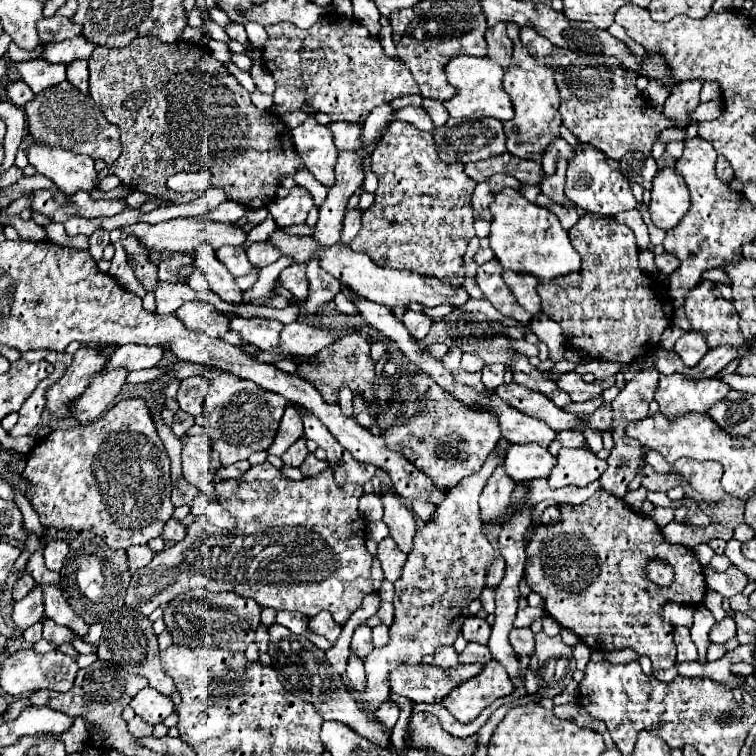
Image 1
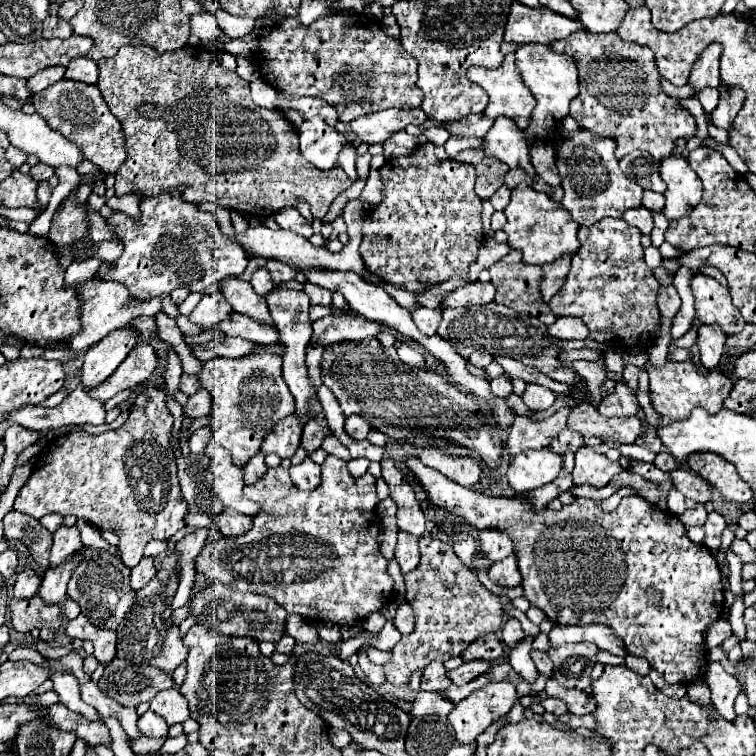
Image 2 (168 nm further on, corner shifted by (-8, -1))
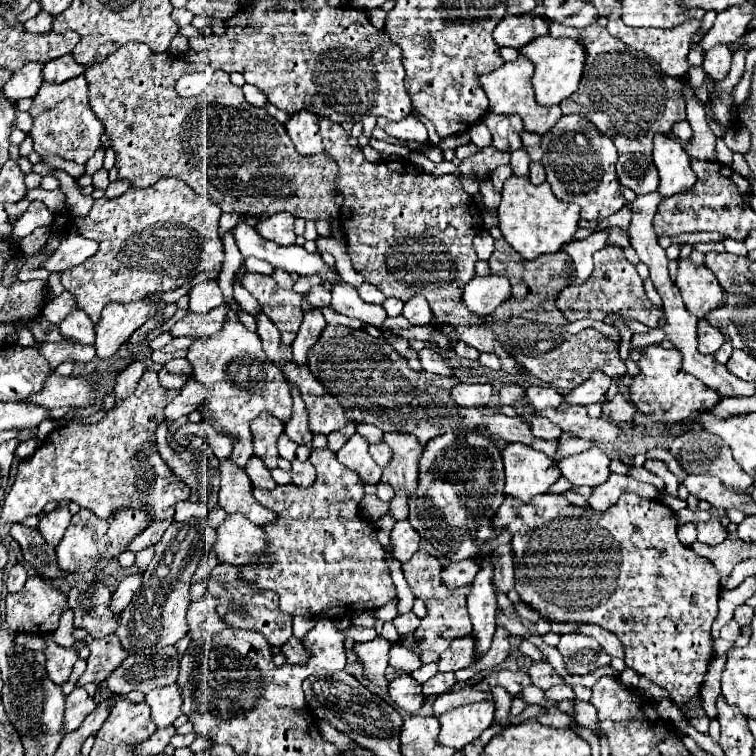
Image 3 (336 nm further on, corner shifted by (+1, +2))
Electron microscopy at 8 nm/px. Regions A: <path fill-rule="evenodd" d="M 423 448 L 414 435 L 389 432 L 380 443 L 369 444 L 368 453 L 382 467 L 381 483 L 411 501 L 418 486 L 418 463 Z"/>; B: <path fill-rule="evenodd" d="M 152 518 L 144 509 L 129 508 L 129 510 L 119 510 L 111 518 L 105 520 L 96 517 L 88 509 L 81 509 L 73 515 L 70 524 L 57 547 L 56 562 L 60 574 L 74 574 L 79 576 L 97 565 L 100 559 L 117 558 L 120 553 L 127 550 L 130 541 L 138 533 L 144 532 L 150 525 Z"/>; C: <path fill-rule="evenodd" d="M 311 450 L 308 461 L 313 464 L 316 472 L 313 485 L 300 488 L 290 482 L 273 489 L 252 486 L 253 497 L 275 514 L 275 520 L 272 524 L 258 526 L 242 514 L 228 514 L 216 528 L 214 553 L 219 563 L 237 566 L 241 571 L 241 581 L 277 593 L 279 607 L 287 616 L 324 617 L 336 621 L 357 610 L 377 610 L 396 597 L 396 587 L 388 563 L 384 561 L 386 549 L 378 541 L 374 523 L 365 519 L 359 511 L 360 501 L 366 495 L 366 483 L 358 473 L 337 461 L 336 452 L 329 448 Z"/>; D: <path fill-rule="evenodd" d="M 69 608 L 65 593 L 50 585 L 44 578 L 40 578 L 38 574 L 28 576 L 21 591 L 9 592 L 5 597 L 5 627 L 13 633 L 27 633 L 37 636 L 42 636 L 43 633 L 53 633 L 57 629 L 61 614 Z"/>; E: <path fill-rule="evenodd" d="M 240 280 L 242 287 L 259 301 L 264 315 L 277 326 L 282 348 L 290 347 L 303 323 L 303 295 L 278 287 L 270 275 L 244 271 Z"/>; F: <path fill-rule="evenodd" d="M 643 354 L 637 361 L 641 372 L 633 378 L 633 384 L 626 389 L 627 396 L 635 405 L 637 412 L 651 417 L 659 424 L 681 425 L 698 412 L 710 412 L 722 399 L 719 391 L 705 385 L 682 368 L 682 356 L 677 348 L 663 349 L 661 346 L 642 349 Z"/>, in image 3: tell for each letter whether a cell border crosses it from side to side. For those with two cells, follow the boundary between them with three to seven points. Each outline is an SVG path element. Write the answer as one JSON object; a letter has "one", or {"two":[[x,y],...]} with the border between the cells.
{"A":{"two":[[382,442],[387,445],[391,453],[390,459],[383,468]]},"B":"one","C":{"two":[[261,526],[265,534],[264,553],[269,559],[261,564],[254,560],[237,566]]},"D":"one","E":"one","F":"one"}

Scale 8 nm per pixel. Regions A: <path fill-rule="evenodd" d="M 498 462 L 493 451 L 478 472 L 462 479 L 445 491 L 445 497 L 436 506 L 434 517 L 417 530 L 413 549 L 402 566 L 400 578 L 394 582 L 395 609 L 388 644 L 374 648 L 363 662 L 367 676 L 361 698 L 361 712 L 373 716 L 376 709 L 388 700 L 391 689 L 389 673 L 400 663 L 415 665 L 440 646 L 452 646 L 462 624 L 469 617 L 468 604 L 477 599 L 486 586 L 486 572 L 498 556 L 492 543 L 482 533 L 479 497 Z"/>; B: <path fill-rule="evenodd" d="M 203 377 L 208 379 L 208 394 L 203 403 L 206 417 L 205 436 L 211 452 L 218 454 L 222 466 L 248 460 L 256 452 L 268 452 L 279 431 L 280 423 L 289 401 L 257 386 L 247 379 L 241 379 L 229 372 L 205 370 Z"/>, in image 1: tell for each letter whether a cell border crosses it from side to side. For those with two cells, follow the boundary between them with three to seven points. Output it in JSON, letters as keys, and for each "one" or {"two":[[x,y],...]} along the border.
{"A":"one","B":"one"}

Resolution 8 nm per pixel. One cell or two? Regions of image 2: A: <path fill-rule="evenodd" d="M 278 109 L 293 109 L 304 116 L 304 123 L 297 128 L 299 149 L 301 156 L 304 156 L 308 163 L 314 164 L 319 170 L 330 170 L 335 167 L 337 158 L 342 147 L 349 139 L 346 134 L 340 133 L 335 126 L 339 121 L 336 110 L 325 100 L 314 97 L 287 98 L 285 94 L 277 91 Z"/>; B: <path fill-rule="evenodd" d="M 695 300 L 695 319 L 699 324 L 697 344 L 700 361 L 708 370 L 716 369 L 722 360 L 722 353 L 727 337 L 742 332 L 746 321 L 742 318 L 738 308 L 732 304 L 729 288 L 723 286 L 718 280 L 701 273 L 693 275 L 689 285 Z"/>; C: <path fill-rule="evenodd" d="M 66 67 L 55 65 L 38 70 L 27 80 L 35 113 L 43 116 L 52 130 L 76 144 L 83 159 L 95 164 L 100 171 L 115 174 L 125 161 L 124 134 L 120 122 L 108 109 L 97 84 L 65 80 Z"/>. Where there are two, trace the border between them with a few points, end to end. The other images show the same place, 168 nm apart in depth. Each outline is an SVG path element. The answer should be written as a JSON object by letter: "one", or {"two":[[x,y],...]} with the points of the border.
{"A":{"two":[[304,119],[319,115],[334,127]]},"B":{"two":[[699,324],[716,324],[727,336]]},"C":{"two":[[63,79],[60,78],[41,91],[31,95]]}}

